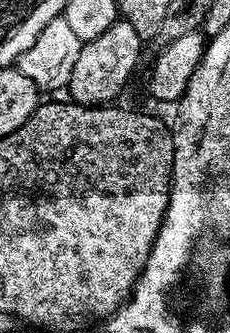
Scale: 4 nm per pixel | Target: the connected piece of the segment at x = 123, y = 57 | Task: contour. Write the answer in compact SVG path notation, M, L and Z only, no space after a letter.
M117 19L97 39L86 42L79 52L77 63L73 67L73 75L69 92L72 102L88 107L103 107L111 101L127 85L131 72L135 69L135 60L139 57L141 42L135 35L133 23Z

